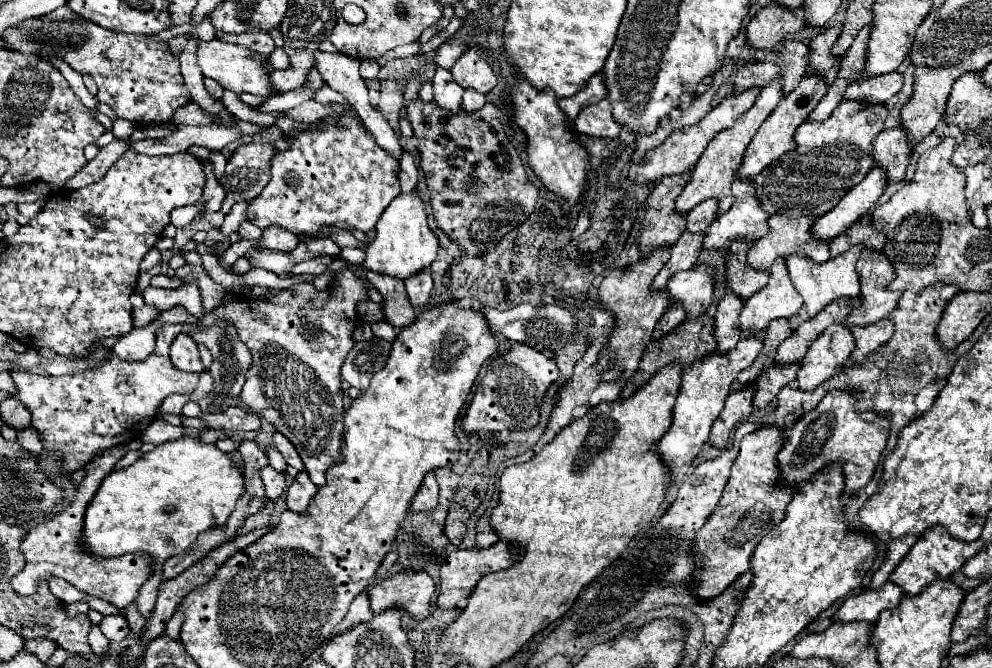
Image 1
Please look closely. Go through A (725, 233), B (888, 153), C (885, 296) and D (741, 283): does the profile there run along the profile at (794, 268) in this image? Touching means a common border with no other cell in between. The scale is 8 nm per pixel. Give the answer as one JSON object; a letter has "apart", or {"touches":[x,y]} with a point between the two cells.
{"A":"apart","B":"apart","C":{"touches":[857,273]},"D":"apart"}

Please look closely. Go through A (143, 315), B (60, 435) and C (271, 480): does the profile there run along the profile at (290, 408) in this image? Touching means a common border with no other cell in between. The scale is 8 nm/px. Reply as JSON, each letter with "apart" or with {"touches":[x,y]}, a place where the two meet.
{"A":{"touches":[145,324]},"B":{"touches":[152,349]},"C":"apart"}

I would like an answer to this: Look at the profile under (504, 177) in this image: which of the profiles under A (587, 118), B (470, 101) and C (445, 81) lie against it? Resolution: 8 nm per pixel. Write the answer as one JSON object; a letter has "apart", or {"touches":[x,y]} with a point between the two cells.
{"A":"apart","B":{"touches":[473,110]},"C":{"touches":[446,107]}}

